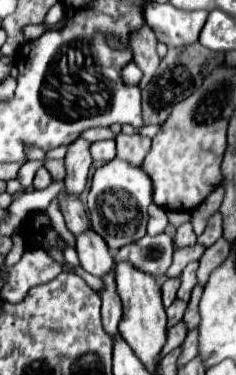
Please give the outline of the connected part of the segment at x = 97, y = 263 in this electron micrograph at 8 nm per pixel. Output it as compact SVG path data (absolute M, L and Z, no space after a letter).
M91 229L75 237L75 251L79 255L81 267L97 277L103 277L107 271L113 269L113 257L109 255L107 243Z

